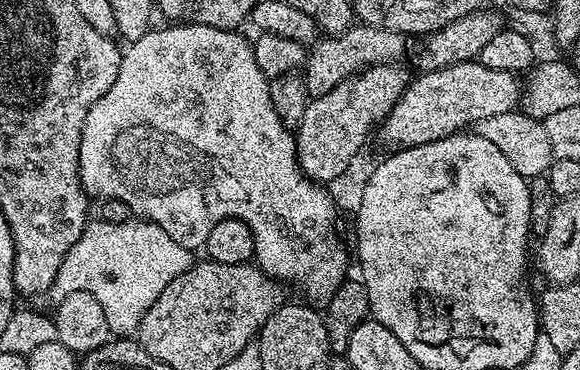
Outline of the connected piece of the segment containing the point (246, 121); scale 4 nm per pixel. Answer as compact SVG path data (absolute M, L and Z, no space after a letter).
M196 21L190 22L190 27L181 27L185 25L165 25L169 27L161 27L158 29L150 29L146 35L139 37L139 41L129 43L124 48L121 64L119 65L119 73L115 77L115 85L111 85L111 89L107 89L107 93L103 93L103 97L99 97L99 101L95 101L95 105L87 113L87 121L83 125L83 137L81 138L81 145L79 147L79 169L81 170L81 185L85 189L86 195L92 197L97 201L104 201L106 199L118 199L126 202L130 206L132 214L142 219L148 219L150 223L159 225L159 229L163 229L163 233L168 233L170 237L175 237L175 241L179 241L179 245L188 247L190 249L204 248L207 241L207 233L211 233L211 229L219 221L224 219L242 219L251 229L251 233L255 237L255 263L262 271L271 279L277 280L282 285L290 283L293 287L298 287L302 291L304 298L309 301L317 301L313 299L321 299L320 301L328 301L335 293L335 289L339 289L339 285L344 283L349 271L349 259L351 263L351 255L345 252L345 247L341 244L341 239L337 236L337 211L333 208L333 199L328 195L326 188L320 183L314 183L313 180L308 179L304 173L301 172L301 167L297 163L297 141L294 132L286 127L285 122L279 117L279 113L275 109L275 105L271 101L271 93L269 92L270 77L265 75L264 71L259 69L259 65L255 61L255 53L253 52L253 43L248 39L245 40L243 36L237 35L236 30L224 31L218 27L208 27L205 23L198 23Z

